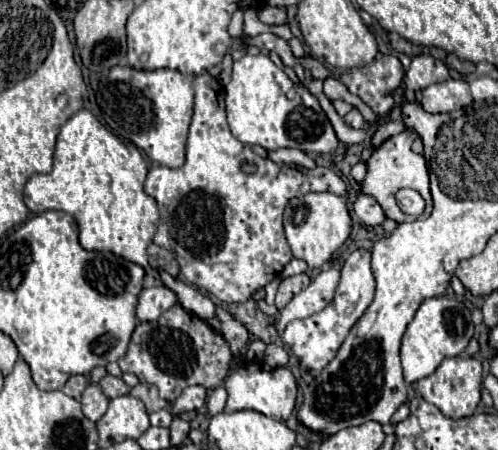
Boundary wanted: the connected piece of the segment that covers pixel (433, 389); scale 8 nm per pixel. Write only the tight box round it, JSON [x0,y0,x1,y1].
[415,356,481,418]

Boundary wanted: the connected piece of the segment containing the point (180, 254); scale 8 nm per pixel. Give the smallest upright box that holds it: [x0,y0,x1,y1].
[145,74,345,304]

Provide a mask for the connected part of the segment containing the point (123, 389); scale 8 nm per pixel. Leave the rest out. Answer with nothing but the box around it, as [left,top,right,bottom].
[99,374,131,398]

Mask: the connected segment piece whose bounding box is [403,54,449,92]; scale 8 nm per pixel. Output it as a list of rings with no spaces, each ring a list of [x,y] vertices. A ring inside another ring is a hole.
[[[419,54],[411,60],[411,66],[405,74],[405,86],[413,92],[419,92],[435,82],[445,82],[449,74],[437,74],[435,72],[435,58],[427,54]]]

